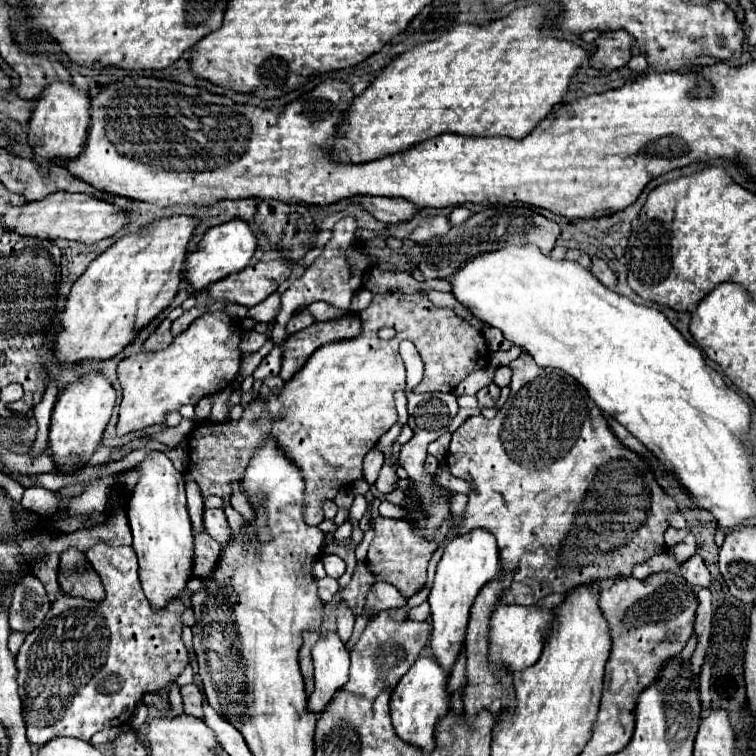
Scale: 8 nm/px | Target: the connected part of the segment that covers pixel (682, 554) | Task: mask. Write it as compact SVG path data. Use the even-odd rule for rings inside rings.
M688 532L688 536L686 536L680 544L676 544L674 548L670 548L670 554L672 554L676 560L680 560L680 562L688 560L694 552L696 552L696 538L694 538L692 532Z

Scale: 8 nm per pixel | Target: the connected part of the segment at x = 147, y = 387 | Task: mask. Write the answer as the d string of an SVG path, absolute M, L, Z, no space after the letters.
M224 310L202 314L184 334L160 352L140 352L118 364L118 382L122 388L118 436L144 430L152 424L162 424L166 414L184 404L196 406L204 396L212 396L228 388L240 368L240 326L226 316Z

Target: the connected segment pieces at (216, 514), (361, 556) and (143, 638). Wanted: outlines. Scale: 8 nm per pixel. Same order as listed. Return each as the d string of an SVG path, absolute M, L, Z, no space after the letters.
M204 510L204 528L222 546L226 546L226 542L230 540L232 532L224 516L224 510Z
M371 524L369 525L369 527L370 528L366 532L364 532L363 540L358 545L355 551L357 564L359 564L360 562L365 562L369 545L372 541L372 538L374 538L375 536Z
M98 542L86 552L88 562L102 578L106 598L102 602L88 602L84 598L70 598L60 594L52 604L42 626L34 630L22 644L18 666L18 692L22 698L22 716L28 730L28 740L36 746L46 744L58 736L74 736L84 742L108 726L124 726L134 714L134 706L144 694L158 694L172 684L188 666L188 650L182 642L182 614L186 606L182 600L172 600L164 610L154 612L142 592L138 580L138 562L130 546L110 548Z

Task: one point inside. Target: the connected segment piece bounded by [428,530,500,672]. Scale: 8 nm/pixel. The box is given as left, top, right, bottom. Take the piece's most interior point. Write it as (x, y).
(469, 561)

